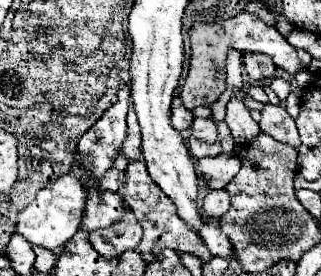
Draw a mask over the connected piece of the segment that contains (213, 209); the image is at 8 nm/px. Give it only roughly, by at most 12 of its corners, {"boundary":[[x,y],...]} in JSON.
{"boundary":[[210,190],[202,200],[206,218],[220,218],[230,208],[226,190]]}

